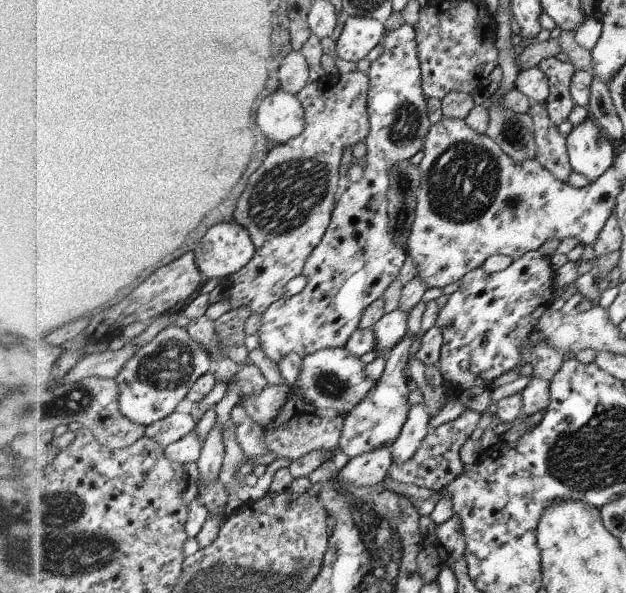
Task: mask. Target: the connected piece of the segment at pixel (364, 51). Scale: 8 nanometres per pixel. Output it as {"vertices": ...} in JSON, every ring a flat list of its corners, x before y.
{"vertices":[[349,17,335,42,335,52,340,59,358,63,382,42,385,33,383,24,378,20]]}

